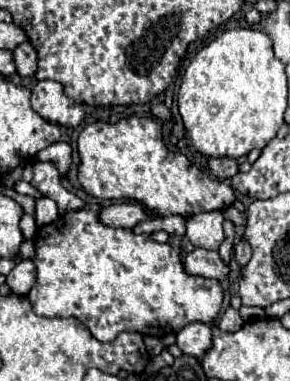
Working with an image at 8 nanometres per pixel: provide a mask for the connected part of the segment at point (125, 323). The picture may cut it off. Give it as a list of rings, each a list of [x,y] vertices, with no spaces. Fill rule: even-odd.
[[[86,205],[42,227],[36,239],[36,285],[27,295],[36,315],[76,317],[104,343],[114,341],[122,331],[162,337],[194,321],[214,323],[222,305],[216,279],[186,275],[178,249],[156,243],[150,235],[106,227],[96,219],[96,211],[100,205]],[[64,249],[78,249],[78,271],[76,257],[62,255],[68,253]]]

